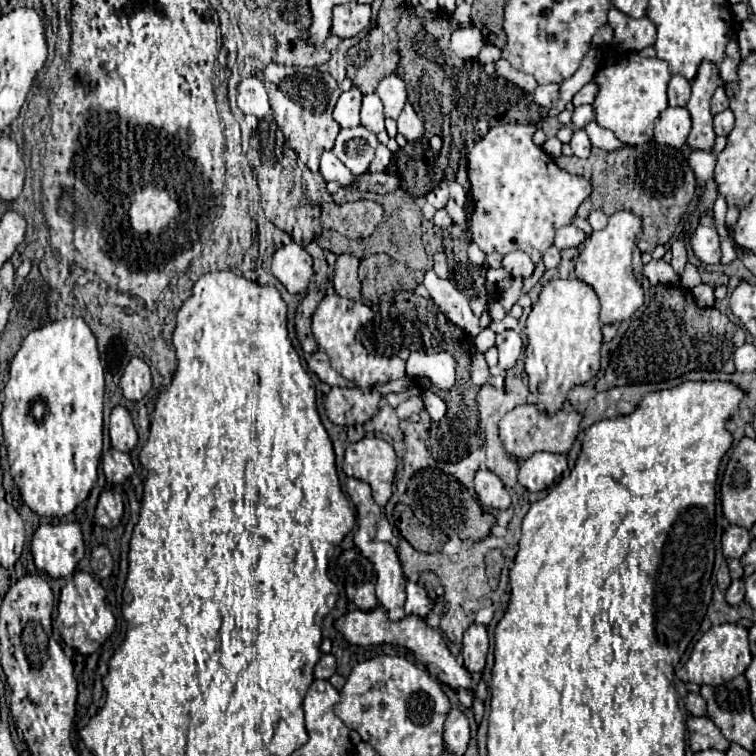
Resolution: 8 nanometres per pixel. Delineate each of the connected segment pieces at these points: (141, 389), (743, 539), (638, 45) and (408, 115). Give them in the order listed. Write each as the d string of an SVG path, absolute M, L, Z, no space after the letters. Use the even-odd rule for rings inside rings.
M131 358L121 376L123 396L127 400L141 400L151 390L151 370L141 358Z
M729 526L725 532L723 532L723 538L721 538L721 548L723 548L723 556L729 556L729 558L741 558L747 548L749 548L749 542L751 542L751 534L747 528L743 526Z
M615 6L609 10L609 26L615 30L613 46L621 52L641 52L647 46L655 44L655 24L647 16L635 20L619 12Z
M409 102L405 104L403 112L397 118L397 130L399 130L399 134L405 136L405 140L415 140L423 134L423 122L419 120L419 116L415 114L415 110Z

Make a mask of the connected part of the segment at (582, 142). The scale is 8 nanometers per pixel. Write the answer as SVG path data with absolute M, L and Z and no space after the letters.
M575 130L575 132L573 132L573 138L571 138L571 142L569 142L569 146L571 146L571 150L573 150L575 156L587 158L587 156L589 156L589 150L591 150L591 142L589 142L585 130Z

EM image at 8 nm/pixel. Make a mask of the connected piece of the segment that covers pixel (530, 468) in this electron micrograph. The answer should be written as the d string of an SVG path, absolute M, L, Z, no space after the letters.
M535 452L519 466L519 484L531 492L539 492L555 484L567 472L567 456L551 452Z

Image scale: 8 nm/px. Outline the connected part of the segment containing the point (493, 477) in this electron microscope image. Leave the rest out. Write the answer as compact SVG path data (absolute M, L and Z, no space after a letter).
M481 468L481 470L475 474L475 492L477 492L477 496L479 496L479 502L481 502L483 506L489 506L489 508L505 510L505 508L509 508L509 504L511 504L509 492L507 492L507 488L503 486L503 482L499 480L497 474L493 474L493 472L487 470L487 468Z

